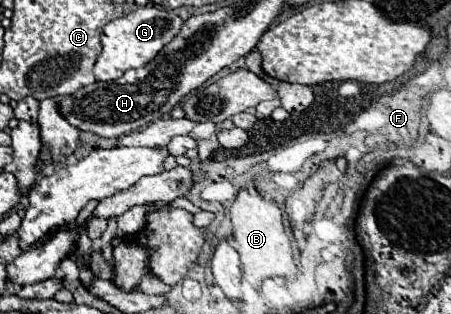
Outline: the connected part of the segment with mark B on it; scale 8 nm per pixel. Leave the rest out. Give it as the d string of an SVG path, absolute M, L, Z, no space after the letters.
M240 189L236 201L230 207L230 219L234 235L232 243L240 255L242 275L246 281L264 281L266 277L274 275L290 277L290 273L294 273L294 261L288 237L284 235L282 213L274 201L264 201L264 197L256 189Z

